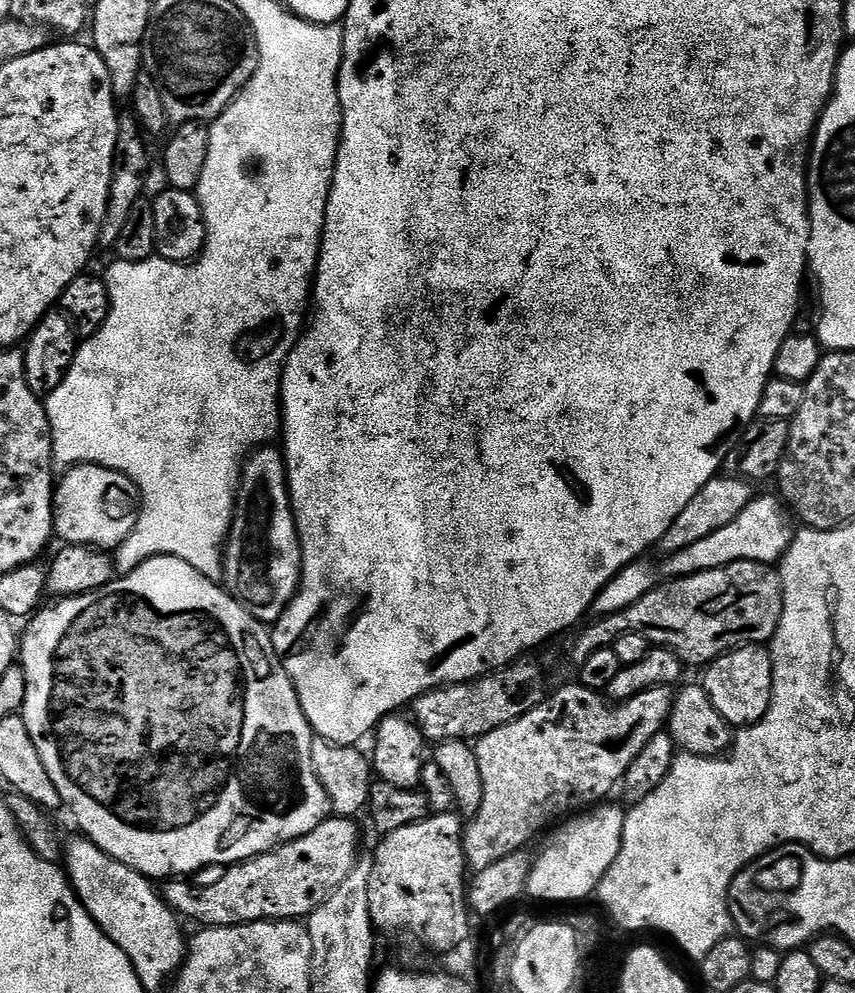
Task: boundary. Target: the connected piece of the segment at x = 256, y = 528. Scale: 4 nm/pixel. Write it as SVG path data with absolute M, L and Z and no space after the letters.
M276 446L261 447L244 461L236 493L236 515L232 517L232 531L228 533L223 558L227 591L265 626L275 625L300 587L300 539L296 533L292 499L288 496L288 468L284 464L283 451L279 447L272 447Z

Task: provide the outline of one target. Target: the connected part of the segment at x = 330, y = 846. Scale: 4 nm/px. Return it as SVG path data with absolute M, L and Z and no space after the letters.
M325 818L322 823L315 828L310 834L299 836L296 840L286 840L281 842L278 847L271 848L270 851L264 852L261 856L255 856L252 860L241 860L239 864L233 864L225 867L224 872L217 880L212 880L209 884L191 884L188 878L168 878L162 884L162 899L171 906L172 911L185 921L193 920L196 926L205 928L221 928L222 926L238 926L239 924L249 924L255 920L294 920L299 921L301 918L307 918L312 915L314 909L322 906L322 902L326 902L326 898L330 898L330 894L334 894L334 890L338 890L338 886L342 886L342 882L346 882L346 878L352 872L352 867L356 864L358 853L356 847L360 844L360 832L356 829L357 821L352 818Z

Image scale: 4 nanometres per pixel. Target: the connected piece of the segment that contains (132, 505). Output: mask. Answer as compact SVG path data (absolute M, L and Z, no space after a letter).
M77 464L69 467L64 477L59 477L52 498L52 526L57 537L61 536L64 544L85 544L91 548L113 550L132 531L140 520L140 492L130 478L122 473L97 464Z

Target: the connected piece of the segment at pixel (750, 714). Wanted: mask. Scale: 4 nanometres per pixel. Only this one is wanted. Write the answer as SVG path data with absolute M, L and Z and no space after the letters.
M745 644L731 649L713 660L703 669L702 683L714 710L733 729L739 730L756 724L765 714L772 701L772 653L758 644Z

